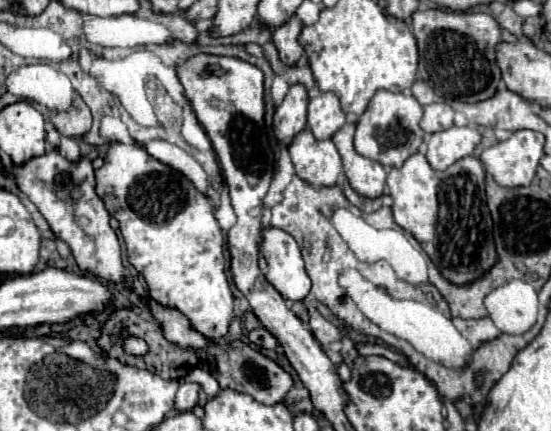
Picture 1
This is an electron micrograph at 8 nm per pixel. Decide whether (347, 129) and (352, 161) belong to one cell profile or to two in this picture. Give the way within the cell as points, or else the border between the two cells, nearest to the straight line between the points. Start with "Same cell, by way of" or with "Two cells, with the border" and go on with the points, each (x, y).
Same cell, by way of (345, 145)

